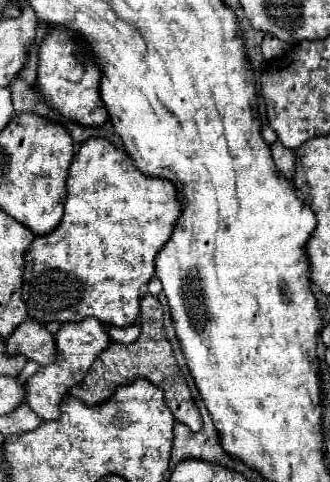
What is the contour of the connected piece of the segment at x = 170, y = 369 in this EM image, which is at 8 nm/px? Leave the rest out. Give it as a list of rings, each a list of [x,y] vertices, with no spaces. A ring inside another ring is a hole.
[[[146,294],[140,300],[140,340],[132,342],[130,346],[120,346],[120,344],[110,344],[108,350],[104,350],[97,360],[93,363],[88,373],[76,386],[70,388],[70,394],[78,400],[82,400],[88,406],[96,406],[104,400],[108,400],[114,390],[122,384],[128,384],[132,380],[136,380],[138,376],[150,380],[154,386],[162,388],[166,394],[166,406],[172,410],[176,422],[186,424],[190,430],[200,430],[202,428],[202,416],[190,396],[190,390],[186,386],[186,380],[182,378],[182,372],[174,360],[172,348],[166,340],[164,334],[164,326],[162,326],[162,306],[158,302],[158,298],[154,298],[152,294]]]

